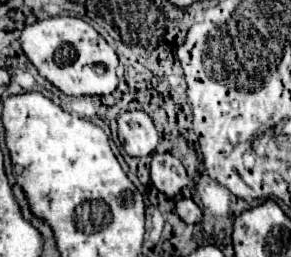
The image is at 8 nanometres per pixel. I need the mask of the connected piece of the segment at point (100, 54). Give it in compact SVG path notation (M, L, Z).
M56 16L34 22L22 30L20 44L34 68L68 96L102 96L112 94L118 86L118 56L114 48L80 18Z

